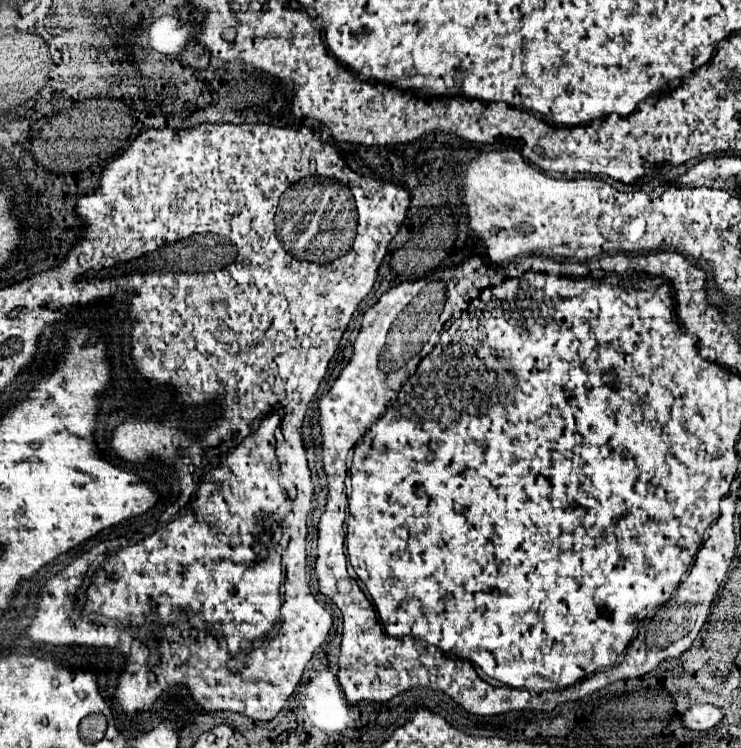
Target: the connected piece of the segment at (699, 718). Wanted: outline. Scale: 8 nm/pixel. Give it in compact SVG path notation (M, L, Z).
M696 704L692 708L686 710L686 714L682 716L684 726L696 732L706 732L710 728L714 728L724 716L724 710L720 706L714 704Z

